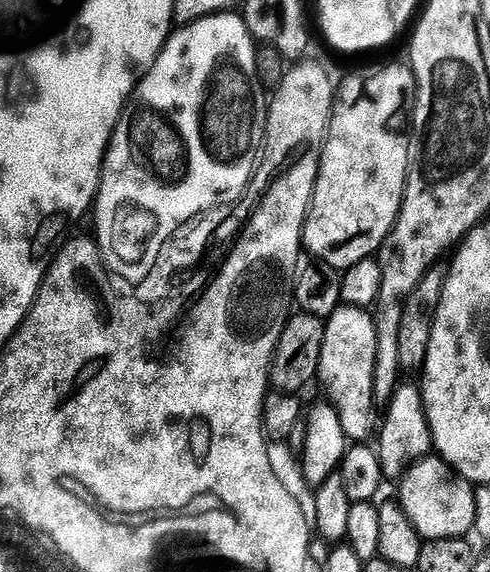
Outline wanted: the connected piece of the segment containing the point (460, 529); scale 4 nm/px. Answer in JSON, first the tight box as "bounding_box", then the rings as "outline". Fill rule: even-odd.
{"bounding_box":[399,455,474,540],"outline":[[[430,455],[413,463],[404,472],[399,485],[399,504],[424,540],[464,538],[474,530],[474,484],[462,476],[457,476],[439,456]]]}

